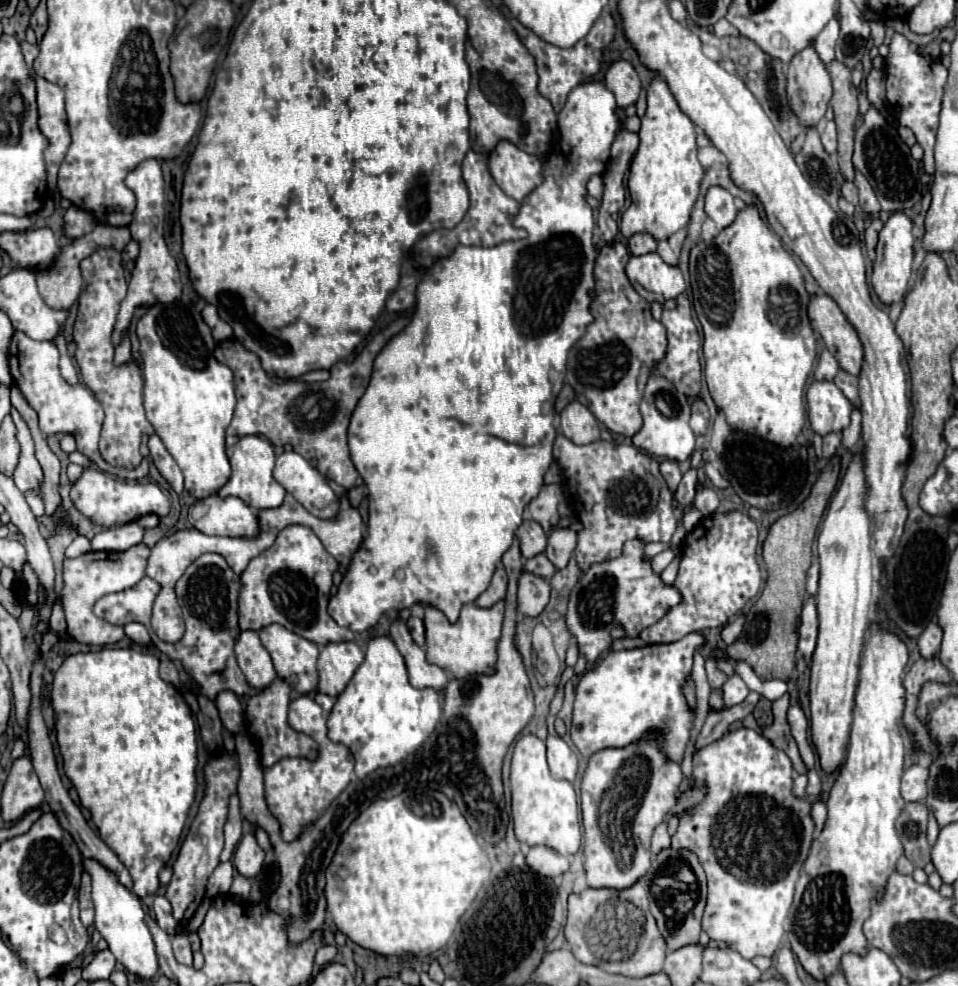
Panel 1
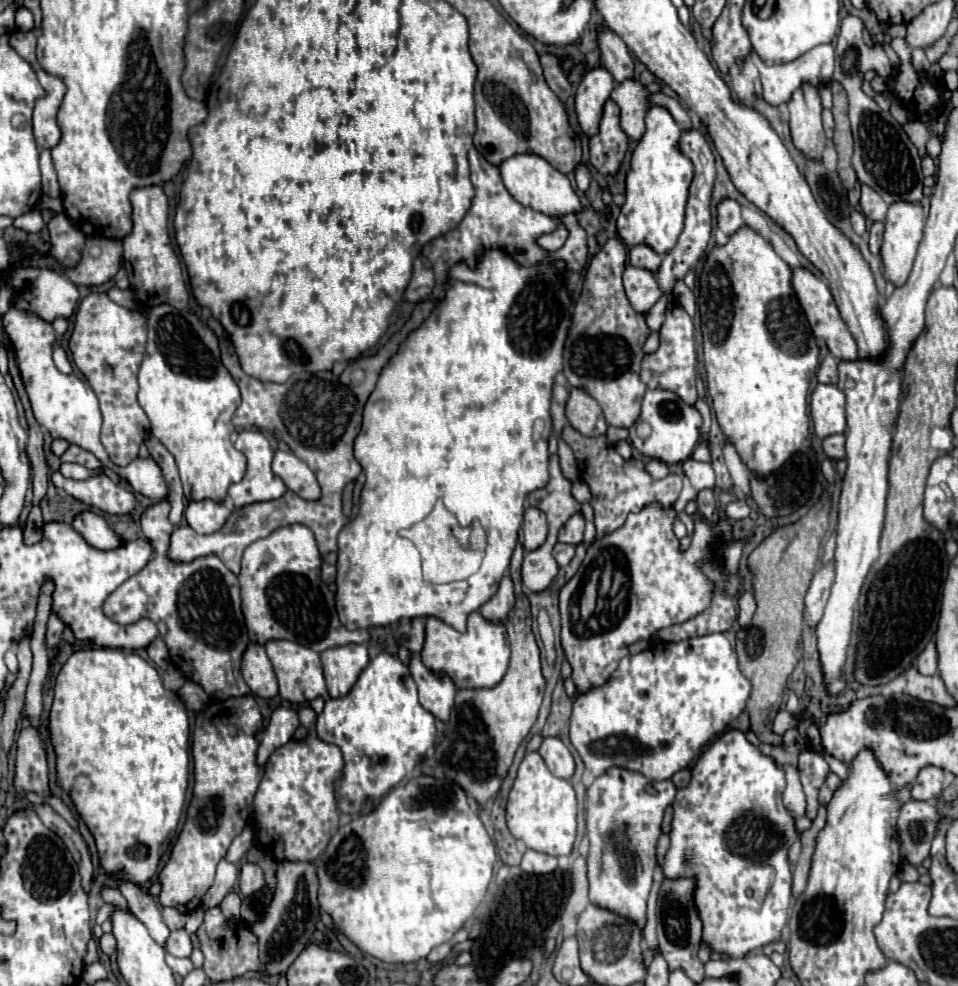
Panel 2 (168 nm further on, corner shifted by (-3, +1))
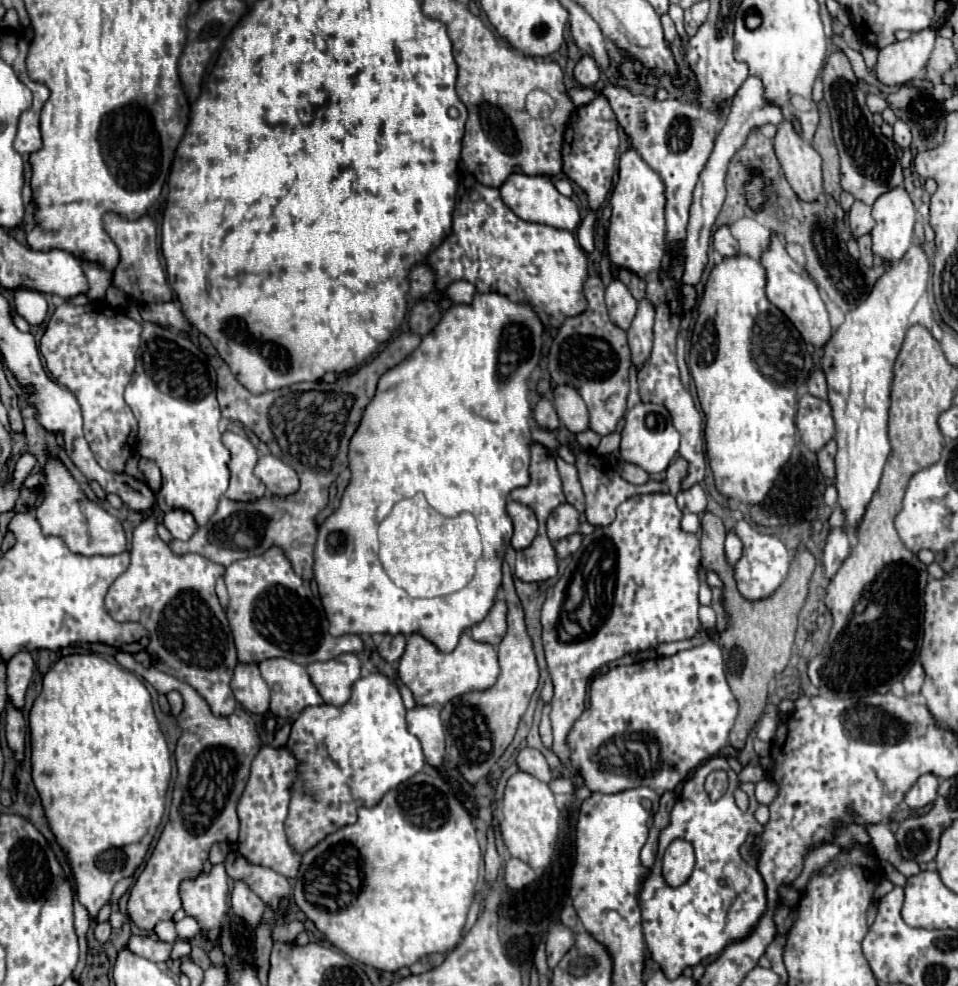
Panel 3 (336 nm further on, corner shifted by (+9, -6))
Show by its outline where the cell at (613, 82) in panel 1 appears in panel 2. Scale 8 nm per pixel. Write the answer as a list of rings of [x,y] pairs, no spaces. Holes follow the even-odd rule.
[[[599,26],[597,28],[597,44],[599,44],[603,66],[615,76],[617,82],[623,82],[625,78],[633,78],[631,54],[629,54],[625,42],[613,30]]]

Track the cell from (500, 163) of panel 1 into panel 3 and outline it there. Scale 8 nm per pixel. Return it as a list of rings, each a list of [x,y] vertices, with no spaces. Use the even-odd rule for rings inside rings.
[[[513,173],[511,177],[507,177],[507,181],[501,185],[501,197],[505,201],[507,207],[511,207],[511,211],[521,217],[523,221],[531,221],[531,223],[543,223],[543,225],[551,225],[557,229],[567,229],[573,231],[579,225],[579,211],[577,205],[569,199],[563,197],[553,181],[545,175],[523,175],[523,173]]]

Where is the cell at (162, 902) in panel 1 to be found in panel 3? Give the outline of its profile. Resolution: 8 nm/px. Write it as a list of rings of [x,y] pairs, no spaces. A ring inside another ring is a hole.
[[[161,921],[155,925],[153,929],[157,933],[159,939],[165,939],[165,941],[175,941],[177,939],[177,933],[175,933],[175,923],[173,921]]]

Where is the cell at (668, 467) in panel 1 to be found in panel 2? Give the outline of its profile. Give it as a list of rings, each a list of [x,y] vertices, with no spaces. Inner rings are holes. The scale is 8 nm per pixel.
[[[645,460],[645,470],[651,472],[651,476],[655,478],[663,478],[669,474],[669,466],[661,460]]]

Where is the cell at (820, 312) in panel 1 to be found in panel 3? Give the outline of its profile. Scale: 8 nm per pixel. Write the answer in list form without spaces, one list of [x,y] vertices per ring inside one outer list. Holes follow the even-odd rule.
[[[773,235],[773,243],[771,243],[769,251],[763,253],[761,263],[765,263],[765,271],[767,271],[769,301],[787,315],[787,319],[797,327],[797,331],[801,333],[805,343],[811,343],[811,345],[823,349],[831,341],[833,329],[831,329],[829,315],[827,315],[825,303],[821,299],[821,293],[819,293],[817,285],[809,279],[807,271],[795,259],[789,257],[789,253],[785,251],[785,245],[775,235]]]

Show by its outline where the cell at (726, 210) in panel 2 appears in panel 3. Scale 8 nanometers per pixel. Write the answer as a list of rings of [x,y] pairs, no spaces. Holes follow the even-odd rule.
[[[721,225],[717,227],[717,231],[713,233],[713,247],[723,255],[723,257],[731,257],[731,255],[737,255],[739,253],[739,245],[737,241],[733,239],[731,231],[727,225]]]

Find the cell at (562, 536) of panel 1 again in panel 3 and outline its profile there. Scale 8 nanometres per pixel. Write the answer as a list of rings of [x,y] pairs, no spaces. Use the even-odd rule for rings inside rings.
[[[561,505],[557,507],[551,515],[549,515],[549,521],[547,521],[547,535],[549,539],[555,543],[559,539],[565,539],[573,533],[577,533],[579,529],[579,513],[569,505]]]

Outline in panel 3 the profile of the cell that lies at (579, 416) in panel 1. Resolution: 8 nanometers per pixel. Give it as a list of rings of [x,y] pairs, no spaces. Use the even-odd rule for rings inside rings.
[[[555,387],[553,395],[555,395],[553,405],[557,409],[559,421],[573,435],[587,431],[589,429],[589,413],[587,413],[587,407],[585,407],[581,395],[577,395],[577,391],[573,391],[573,387]]]

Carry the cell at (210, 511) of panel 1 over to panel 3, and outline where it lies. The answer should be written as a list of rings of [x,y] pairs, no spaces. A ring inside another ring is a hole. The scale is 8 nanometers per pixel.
[[[181,509],[165,513],[163,525],[171,531],[171,535],[175,539],[181,539],[181,541],[189,541],[195,535],[195,531],[199,529],[193,515],[189,511],[181,511]]]

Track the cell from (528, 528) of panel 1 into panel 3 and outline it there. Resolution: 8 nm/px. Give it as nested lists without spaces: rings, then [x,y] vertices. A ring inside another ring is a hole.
[[[509,501],[507,503],[507,513],[513,521],[513,539],[511,539],[511,545],[519,551],[519,549],[527,549],[531,545],[531,541],[535,539],[537,535],[537,519],[533,515],[533,511],[529,511],[529,507],[521,505],[521,503],[515,503],[515,501]]]

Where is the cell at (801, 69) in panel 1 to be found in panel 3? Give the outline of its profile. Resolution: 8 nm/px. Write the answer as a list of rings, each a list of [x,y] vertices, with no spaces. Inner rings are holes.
[[[783,121],[775,135],[775,153],[783,173],[801,199],[817,199],[821,193],[821,157],[795,131],[791,121]]]

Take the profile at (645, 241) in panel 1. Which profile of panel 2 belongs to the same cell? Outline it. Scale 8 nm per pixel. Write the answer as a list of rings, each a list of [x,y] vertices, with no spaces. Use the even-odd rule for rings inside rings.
[[[633,246],[629,250],[629,262],[637,268],[649,268],[649,272],[657,272],[661,266],[661,256],[655,254],[649,246]]]

